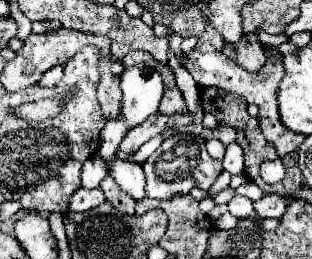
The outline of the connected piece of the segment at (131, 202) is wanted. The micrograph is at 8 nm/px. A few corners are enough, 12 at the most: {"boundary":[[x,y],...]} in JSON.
{"boundary":[[108,174],[100,183],[115,209],[135,215],[135,201]]}

